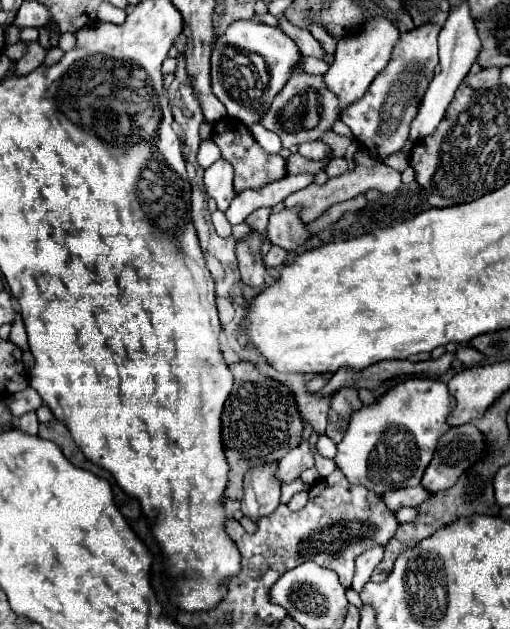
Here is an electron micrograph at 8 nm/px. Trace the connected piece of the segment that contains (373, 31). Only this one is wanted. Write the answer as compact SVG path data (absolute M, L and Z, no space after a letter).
M370 17L364 23L362 31L358 31L356 35L348 35L348 39L338 41L338 49L334 53L336 61L326 71L324 83L332 93L336 93L340 113L364 97L364 93L368 91L374 77L386 67L392 47L394 47L394 43L398 42L400 34L398 28L388 21L388 17Z

